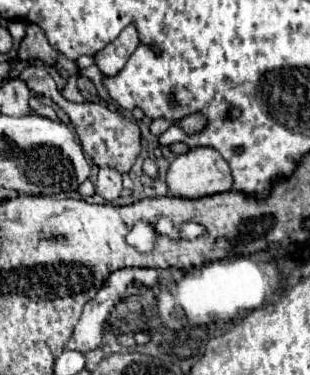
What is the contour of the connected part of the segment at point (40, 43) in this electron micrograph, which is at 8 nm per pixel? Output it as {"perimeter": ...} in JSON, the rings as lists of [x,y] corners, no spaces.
{"perimeter":[[[27,25],[27,35],[19,45],[19,59],[39,59],[45,65],[53,65],[53,47],[49,45],[43,29],[39,25]]]}

